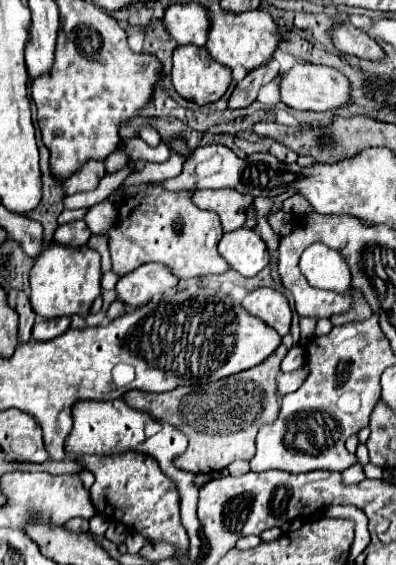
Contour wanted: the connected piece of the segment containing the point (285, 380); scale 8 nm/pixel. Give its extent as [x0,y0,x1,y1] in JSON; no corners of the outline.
[277,365,309,397]

